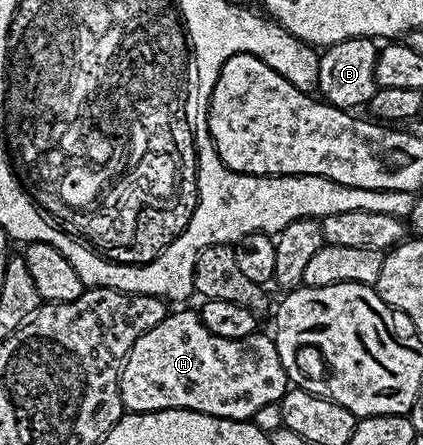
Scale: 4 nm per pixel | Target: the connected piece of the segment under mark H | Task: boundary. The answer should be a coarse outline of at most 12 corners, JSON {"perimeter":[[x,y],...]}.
{"perimeter":[[168,312],[130,348],[124,409],[251,420],[290,383],[275,337]]}

